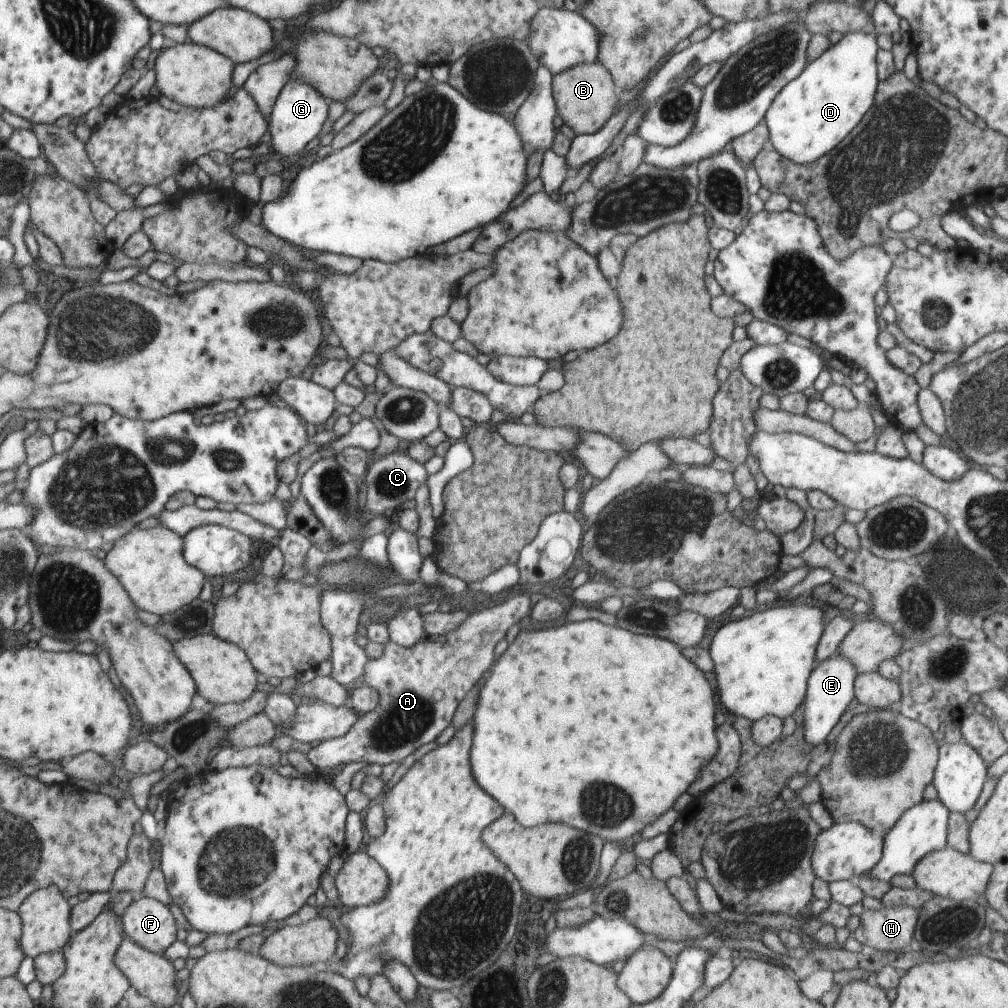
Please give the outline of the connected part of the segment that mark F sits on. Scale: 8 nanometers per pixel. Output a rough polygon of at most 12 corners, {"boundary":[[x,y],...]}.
{"boundary":[[134,897],[124,932],[150,952],[176,942],[165,904]]}

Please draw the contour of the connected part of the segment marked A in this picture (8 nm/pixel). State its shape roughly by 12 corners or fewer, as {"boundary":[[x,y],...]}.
{"boundary":[[525,591],[361,678],[377,707],[306,754],[318,770],[402,763],[484,684]]}

